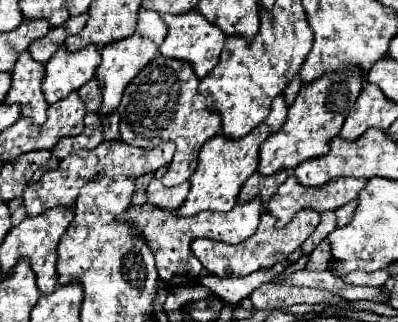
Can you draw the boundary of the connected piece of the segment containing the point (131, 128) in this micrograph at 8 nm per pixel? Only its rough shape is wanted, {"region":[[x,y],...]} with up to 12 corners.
{"region":[[155,55],[117,109],[121,139],[177,143],[175,187],[223,125],[191,63]]}

